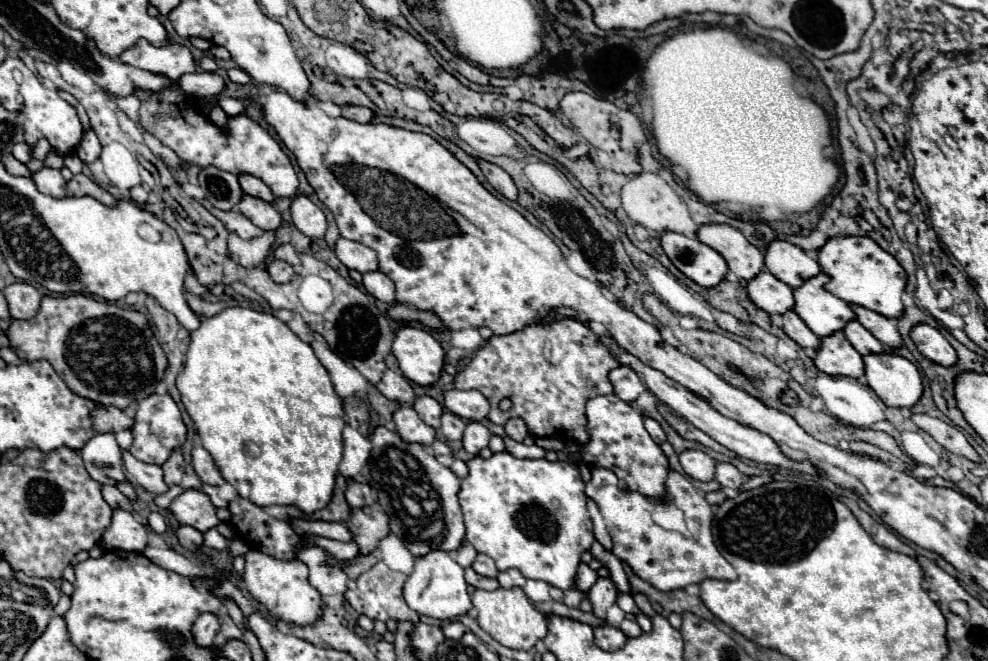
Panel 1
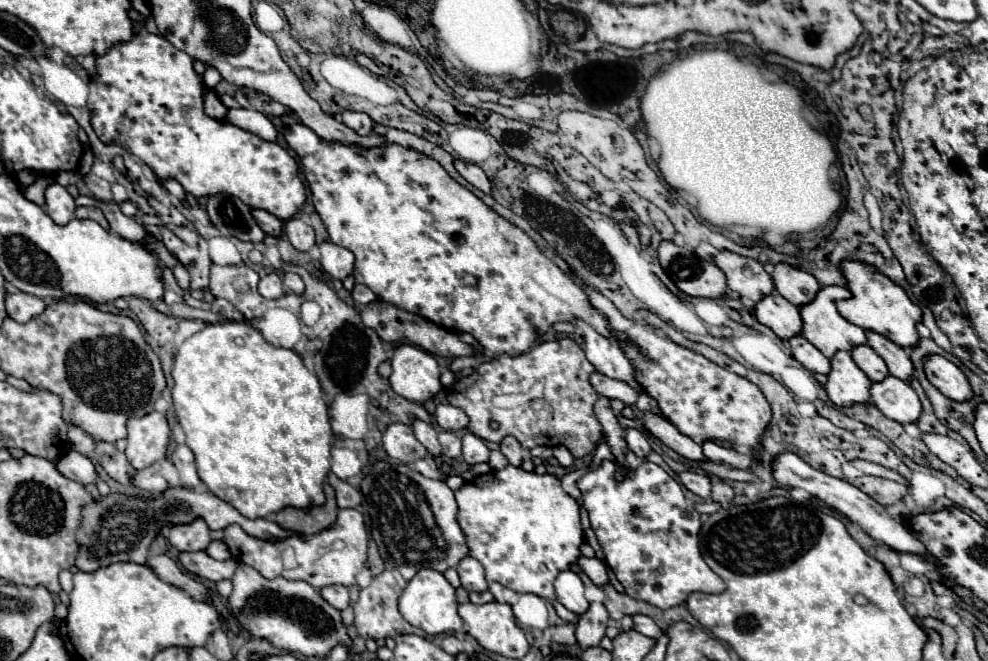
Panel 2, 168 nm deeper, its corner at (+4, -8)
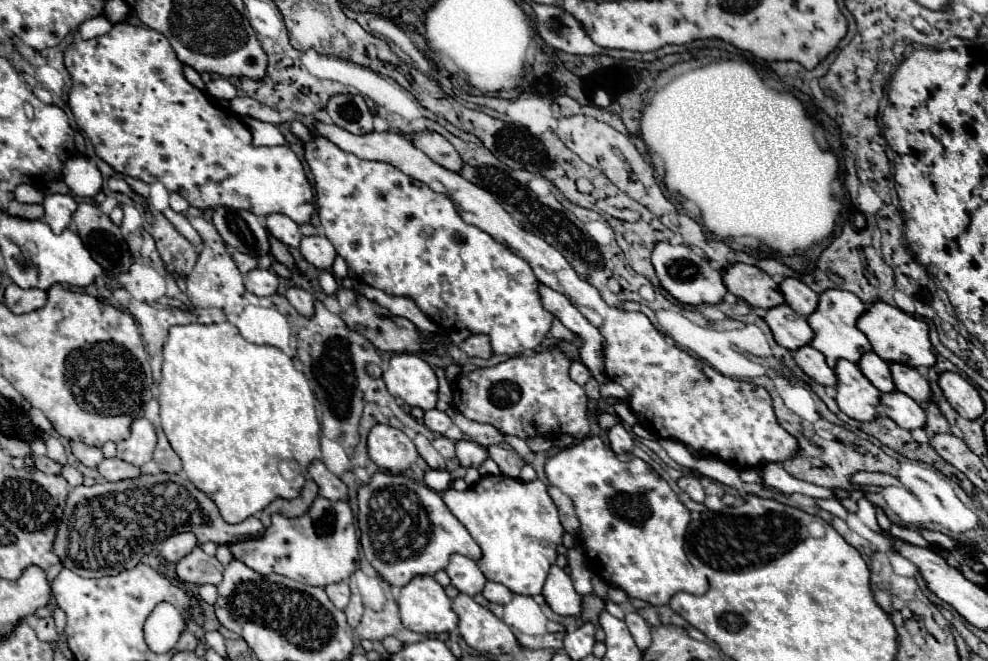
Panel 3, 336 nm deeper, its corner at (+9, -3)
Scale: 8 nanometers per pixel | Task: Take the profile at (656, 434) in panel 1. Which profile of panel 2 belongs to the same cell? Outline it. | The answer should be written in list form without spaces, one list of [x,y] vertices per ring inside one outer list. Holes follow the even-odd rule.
[[[628,428],[624,440],[626,440],[626,444],[628,444],[628,450],[634,452],[640,460],[644,460],[644,458],[648,456],[648,452],[650,452],[650,444],[648,444],[648,440],[644,438],[644,434],[642,434],[640,430],[636,430],[636,428]]]

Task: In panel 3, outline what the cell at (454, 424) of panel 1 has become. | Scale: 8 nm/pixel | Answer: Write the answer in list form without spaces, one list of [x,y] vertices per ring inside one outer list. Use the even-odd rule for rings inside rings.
[[[439,437],[433,441],[433,447],[445,457],[445,459],[451,459],[455,457],[455,443],[449,439],[449,437]]]

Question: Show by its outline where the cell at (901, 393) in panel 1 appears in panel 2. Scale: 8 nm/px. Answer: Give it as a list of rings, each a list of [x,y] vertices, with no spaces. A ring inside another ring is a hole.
[[[888,376],[882,382],[872,384],[872,404],[890,420],[896,420],[900,424],[918,422],[922,414],[922,406],[918,400],[918,394],[908,382],[902,382],[900,378]]]

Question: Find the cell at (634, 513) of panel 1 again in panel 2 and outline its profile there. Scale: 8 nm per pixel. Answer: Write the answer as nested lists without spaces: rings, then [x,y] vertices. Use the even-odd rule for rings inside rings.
[[[602,460],[602,464],[594,470],[588,470],[582,478],[578,478],[576,486],[582,492],[584,508],[588,510],[590,526],[598,538],[598,544],[604,552],[608,568],[616,574],[618,582],[626,588],[626,594],[644,600],[662,610],[684,604],[688,594],[704,592],[704,594],[720,594],[724,592],[724,582],[716,576],[700,556],[698,548],[698,532],[700,532],[700,514],[694,504],[688,502],[678,486],[678,482],[668,476],[660,466],[644,460],[640,468],[626,470],[624,478],[616,478],[616,464],[610,460]]]

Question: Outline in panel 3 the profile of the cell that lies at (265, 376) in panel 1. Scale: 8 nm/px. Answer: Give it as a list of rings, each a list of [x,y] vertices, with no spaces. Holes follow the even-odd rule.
[[[229,321],[215,325],[177,325],[171,327],[163,347],[163,377],[159,383],[161,427],[183,461],[183,471],[189,481],[207,493],[221,511],[227,523],[241,523],[247,517],[263,511],[273,499],[299,497],[307,465],[321,459],[321,425],[315,413],[315,395],[307,377],[295,367],[293,359],[277,347],[255,345],[241,337],[239,329]],[[285,459],[297,461],[301,473],[295,479],[285,479],[279,473],[279,463]]]

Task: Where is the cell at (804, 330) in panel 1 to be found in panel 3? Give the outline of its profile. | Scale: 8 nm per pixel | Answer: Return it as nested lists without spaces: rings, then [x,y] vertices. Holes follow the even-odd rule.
[[[803,345],[803,347],[799,347],[799,349],[793,351],[793,359],[803,369],[805,375],[809,375],[811,379],[815,379],[821,385],[835,387],[835,383],[837,383],[835,373],[825,363],[825,357],[817,349],[813,349],[811,345]]]

